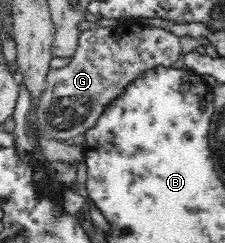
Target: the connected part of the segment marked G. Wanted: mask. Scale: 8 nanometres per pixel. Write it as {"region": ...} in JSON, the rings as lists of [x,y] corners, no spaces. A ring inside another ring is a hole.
{"region":[[[138,23],[125,25],[118,25],[116,27],[111,28],[94,28],[86,30],[80,33],[79,36],[79,50],[72,56],[72,60],[68,62],[67,66],[64,66],[59,69],[54,69],[52,67],[48,70],[48,78],[46,83],[46,92],[42,94],[40,98],[40,106],[38,106],[39,110],[39,122],[41,126],[43,126],[43,134],[49,136],[50,138],[58,139],[58,140],[66,140],[70,142],[74,136],[78,136],[78,134],[85,134],[87,130],[92,129],[98,122],[98,120],[103,116],[103,113],[107,110],[107,106],[111,105],[112,102],[116,101],[116,98],[120,98],[122,94],[124,94],[124,90],[127,90],[128,86],[132,84],[141,74],[146,73],[148,70],[156,69],[162,66],[163,68],[172,68],[178,60],[180,60],[180,56],[184,53],[181,38],[178,37],[174,32],[170,30],[166,30],[164,28],[145,28]]]}

